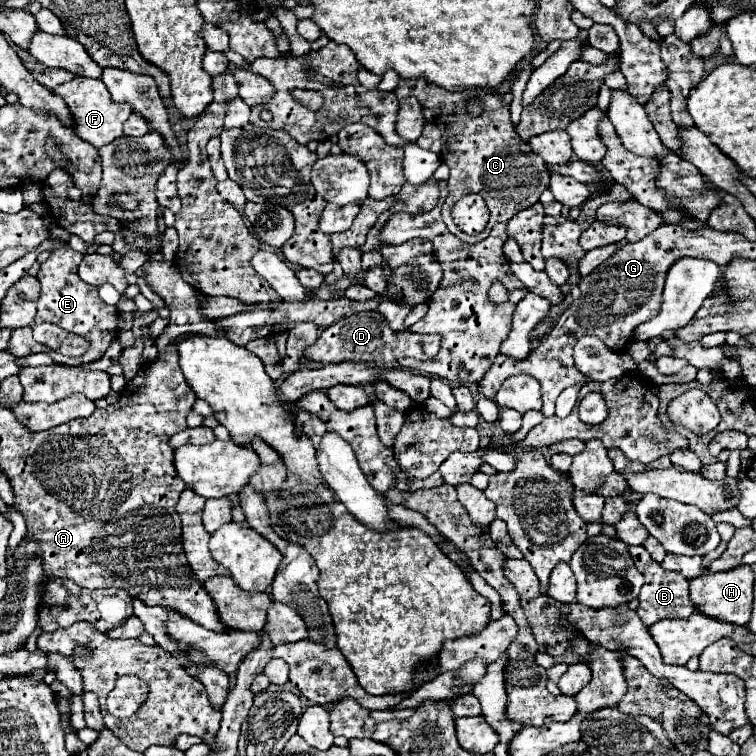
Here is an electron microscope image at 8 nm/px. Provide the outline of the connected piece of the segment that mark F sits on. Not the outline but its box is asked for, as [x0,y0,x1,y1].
[54,76,132,148]

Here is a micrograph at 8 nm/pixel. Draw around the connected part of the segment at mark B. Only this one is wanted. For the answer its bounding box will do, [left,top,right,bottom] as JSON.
[630,546,694,626]

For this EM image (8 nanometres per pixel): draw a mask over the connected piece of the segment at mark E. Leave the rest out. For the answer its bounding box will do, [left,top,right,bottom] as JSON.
[8,246,118,366]

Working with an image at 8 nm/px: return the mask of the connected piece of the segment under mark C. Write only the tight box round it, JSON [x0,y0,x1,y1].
[394,80,550,228]

